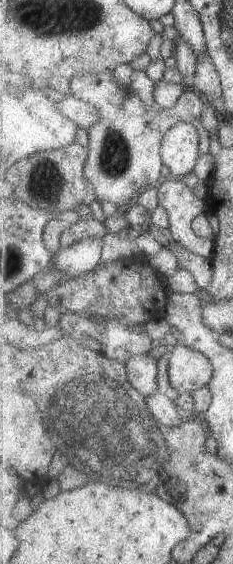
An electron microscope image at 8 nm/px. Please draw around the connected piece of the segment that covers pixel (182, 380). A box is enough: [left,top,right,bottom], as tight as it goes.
[170,344,214,395]

